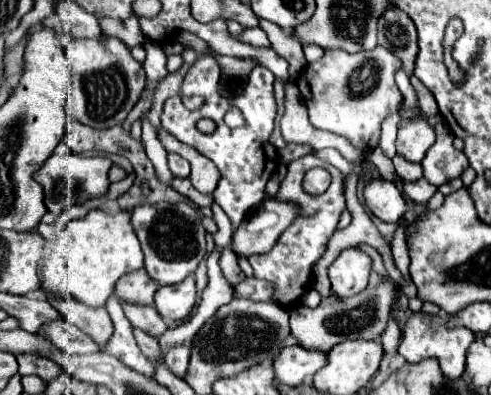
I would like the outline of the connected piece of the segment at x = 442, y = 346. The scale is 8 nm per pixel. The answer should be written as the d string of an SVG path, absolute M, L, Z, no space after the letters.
M413 313L407 323L403 325L403 337L399 343L399 353L405 357L407 363L419 363L423 359L437 359L439 367L445 375L445 379L457 379L465 371L465 353L469 345L473 343L475 335L463 327L457 329L447 329L445 323L449 321L449 315L423 315L423 313Z

